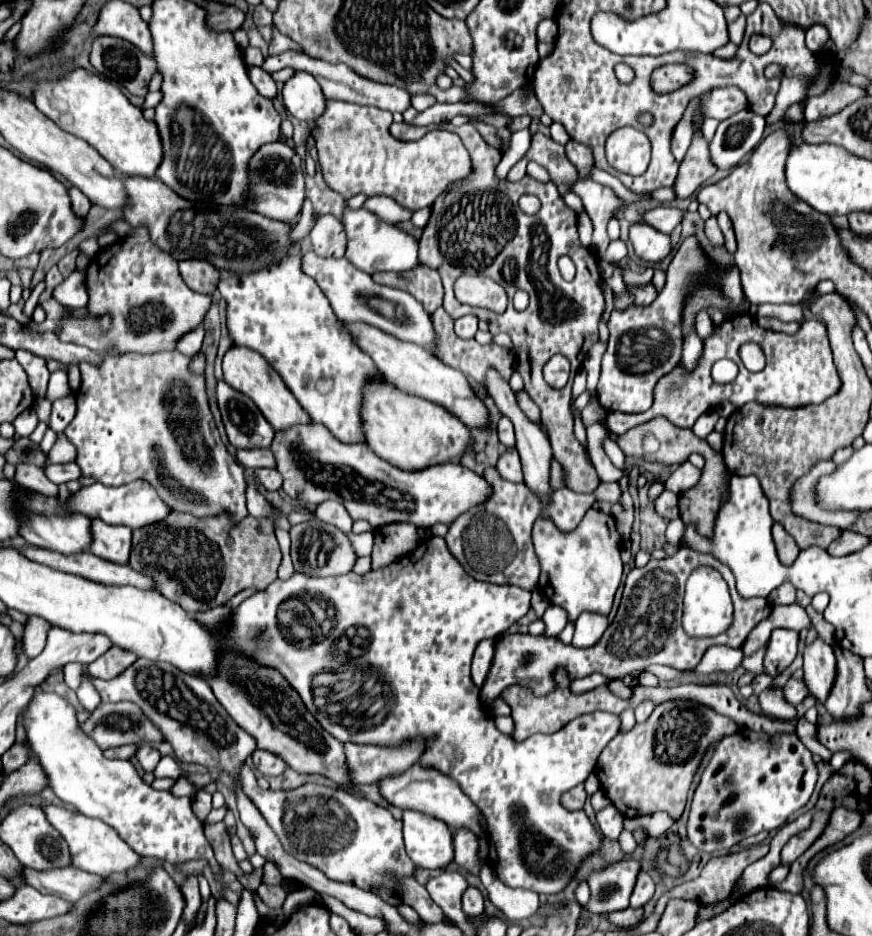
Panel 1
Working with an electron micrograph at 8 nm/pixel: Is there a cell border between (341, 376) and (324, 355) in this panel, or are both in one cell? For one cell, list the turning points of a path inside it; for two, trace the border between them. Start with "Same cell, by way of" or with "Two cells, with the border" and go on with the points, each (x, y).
Same cell, by way of (341, 360)

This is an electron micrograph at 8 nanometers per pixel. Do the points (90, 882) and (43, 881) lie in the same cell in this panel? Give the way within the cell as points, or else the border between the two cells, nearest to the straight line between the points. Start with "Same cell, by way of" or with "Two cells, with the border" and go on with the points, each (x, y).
Same cell, by way of (67, 878)

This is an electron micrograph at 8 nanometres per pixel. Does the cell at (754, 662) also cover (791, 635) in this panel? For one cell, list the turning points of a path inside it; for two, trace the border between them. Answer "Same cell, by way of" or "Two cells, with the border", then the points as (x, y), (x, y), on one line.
Two cells, with the border (764, 673), (763, 660), (766, 654), (766, 644)

